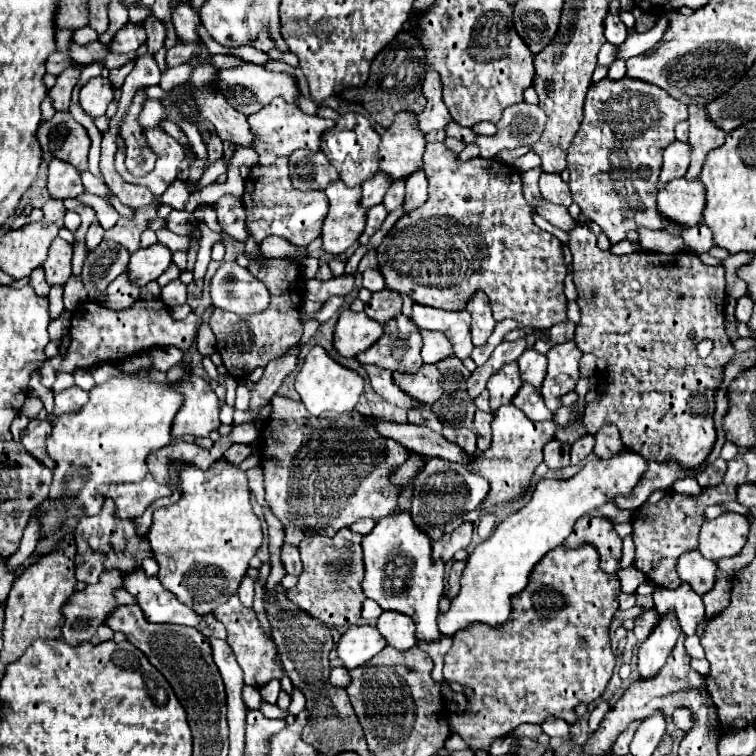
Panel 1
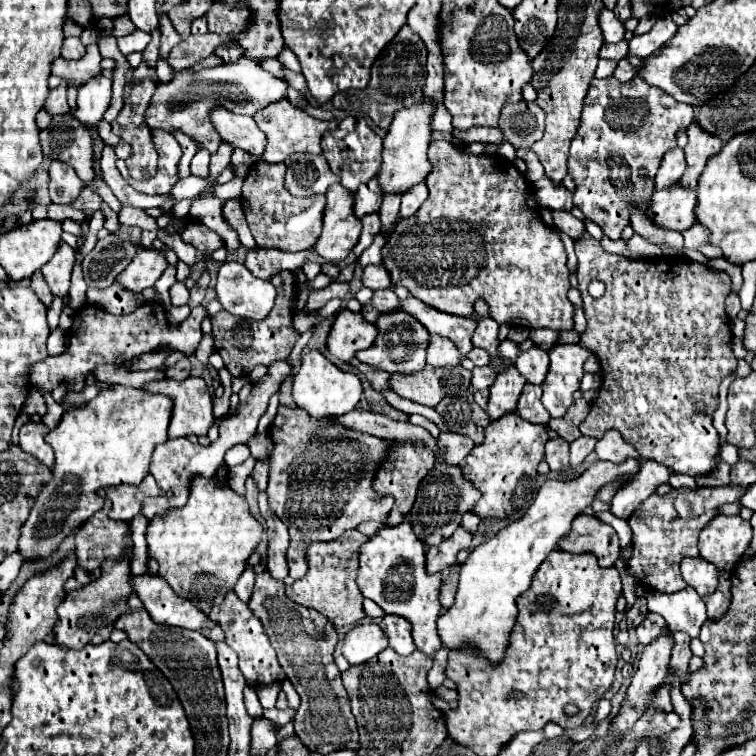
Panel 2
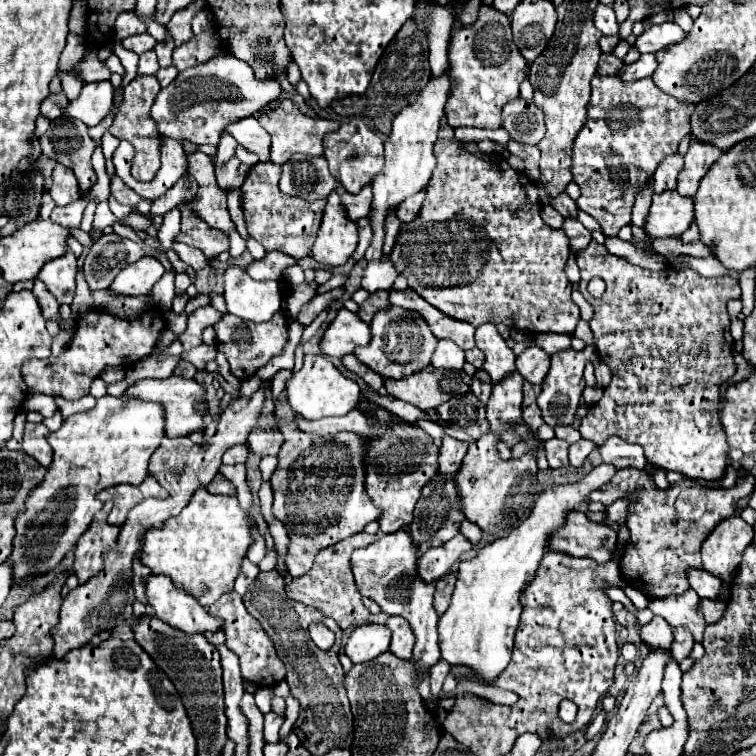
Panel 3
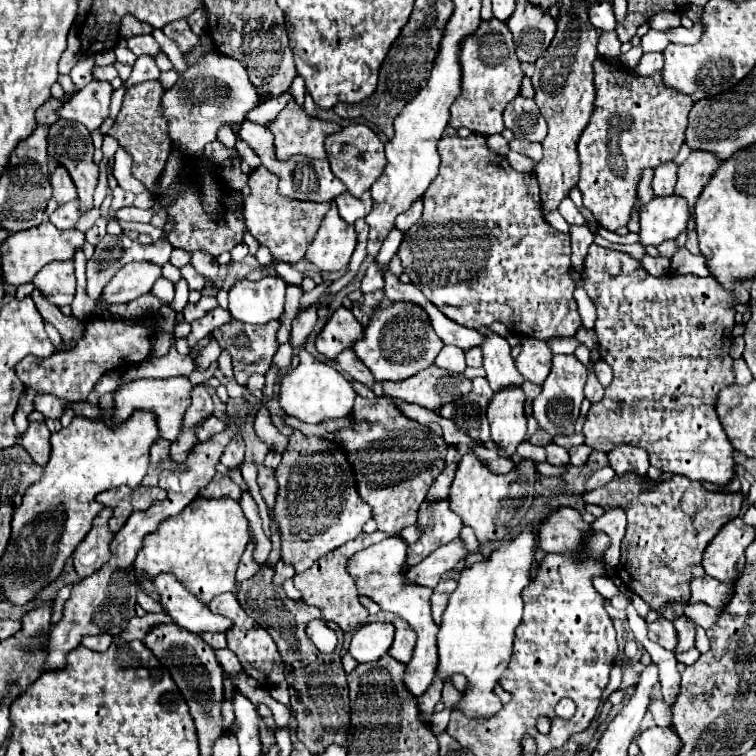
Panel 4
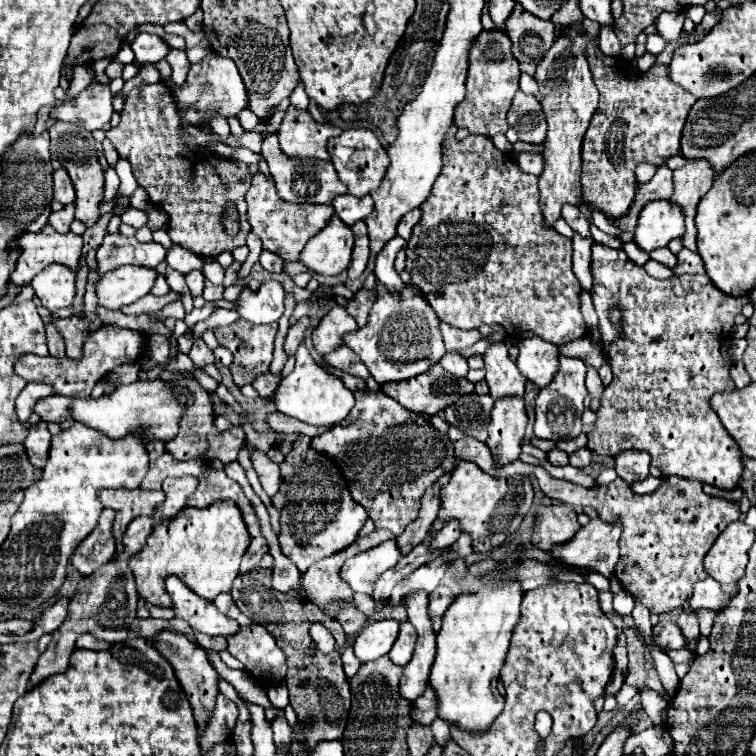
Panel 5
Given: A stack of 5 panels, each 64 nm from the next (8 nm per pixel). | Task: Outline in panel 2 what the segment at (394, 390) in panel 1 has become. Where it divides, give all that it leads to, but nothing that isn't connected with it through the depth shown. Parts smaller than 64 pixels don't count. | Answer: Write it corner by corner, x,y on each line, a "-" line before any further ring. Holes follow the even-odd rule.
352,358
350,364
356,366
356,368
368,378
368,382
372,384
372,388
374,388
376,392
392,392
392,388
388,386
388,378
390,378
388,372
384,372
384,370
376,370
376,368
368,366
368,364
362,364
362,362
356,360
356,358

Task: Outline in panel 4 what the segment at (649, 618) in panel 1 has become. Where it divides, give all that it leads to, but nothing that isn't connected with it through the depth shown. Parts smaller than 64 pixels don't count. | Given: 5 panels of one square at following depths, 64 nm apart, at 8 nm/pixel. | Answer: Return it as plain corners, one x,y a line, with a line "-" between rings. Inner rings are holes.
658,618
656,622
648,624
648,638
666,650
674,650
676,646
676,630
666,618

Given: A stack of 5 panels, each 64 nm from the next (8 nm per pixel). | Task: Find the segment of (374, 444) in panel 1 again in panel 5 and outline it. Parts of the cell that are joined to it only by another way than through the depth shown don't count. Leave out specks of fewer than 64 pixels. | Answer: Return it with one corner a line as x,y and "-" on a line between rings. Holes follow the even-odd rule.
298,436
292,444
292,450
280,464
280,474
282,486
272,498
274,508
280,512
280,548
300,572
306,572
316,560
350,546
368,520
368,512
352,500
340,466
332,458
312,450
310,440
304,440
304,436

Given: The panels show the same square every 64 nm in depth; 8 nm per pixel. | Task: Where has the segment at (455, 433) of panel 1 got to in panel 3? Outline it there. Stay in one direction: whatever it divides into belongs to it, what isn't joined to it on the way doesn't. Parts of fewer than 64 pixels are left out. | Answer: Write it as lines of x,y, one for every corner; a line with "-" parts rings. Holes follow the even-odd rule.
444,436
442,440
442,446
440,446
440,456
438,456
438,462
440,462
440,470
446,474
454,474
458,468
460,468
460,462
468,450
470,442
462,442
462,440
456,440
456,438
450,438
450,436

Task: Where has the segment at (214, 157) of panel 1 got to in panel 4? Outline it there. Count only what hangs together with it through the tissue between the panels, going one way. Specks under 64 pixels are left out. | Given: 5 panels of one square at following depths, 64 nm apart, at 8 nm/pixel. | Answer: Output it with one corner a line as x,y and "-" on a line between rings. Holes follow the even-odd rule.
210,52
198,64
188,66
178,82
164,92
160,114
168,122
168,136
172,142
186,156
198,156
204,152
204,146
208,142
216,140
220,126
242,124
248,110
260,106
264,100
266,94
260,94
256,86
252,86
246,68
240,62
220,52

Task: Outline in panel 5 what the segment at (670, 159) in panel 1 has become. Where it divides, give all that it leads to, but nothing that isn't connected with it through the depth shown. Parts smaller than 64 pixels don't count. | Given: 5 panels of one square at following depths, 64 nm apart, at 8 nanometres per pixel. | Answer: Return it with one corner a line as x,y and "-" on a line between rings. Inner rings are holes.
662,164
648,184
638,186
634,202
628,212
628,218
624,216
620,222
616,222
616,226
624,232
634,232
638,214
644,208
644,204
650,200
668,200
670,196
672,196
672,170
666,164

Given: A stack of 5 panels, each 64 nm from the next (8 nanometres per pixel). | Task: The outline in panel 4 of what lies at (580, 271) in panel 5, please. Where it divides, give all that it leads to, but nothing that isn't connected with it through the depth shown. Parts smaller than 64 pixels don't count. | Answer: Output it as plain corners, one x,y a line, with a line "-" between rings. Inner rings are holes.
570,226
570,238
572,238
572,266
580,272
584,256
588,254
588,246
594,242
594,234
586,226

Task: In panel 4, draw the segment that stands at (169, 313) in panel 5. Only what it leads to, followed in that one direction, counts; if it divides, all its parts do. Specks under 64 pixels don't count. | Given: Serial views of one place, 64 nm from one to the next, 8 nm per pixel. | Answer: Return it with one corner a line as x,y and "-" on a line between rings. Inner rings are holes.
180,278
180,282
176,284
176,298
172,300
172,304
170,304
170,308
172,310
176,310
176,312
180,312
180,310
184,310
184,306
188,304
188,284
186,284
186,280
184,278

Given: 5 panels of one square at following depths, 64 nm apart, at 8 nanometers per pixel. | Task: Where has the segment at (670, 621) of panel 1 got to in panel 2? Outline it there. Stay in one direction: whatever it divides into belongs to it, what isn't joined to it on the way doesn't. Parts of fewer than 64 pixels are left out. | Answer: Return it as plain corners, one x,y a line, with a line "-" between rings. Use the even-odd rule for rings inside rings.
666,632
642,648
642,654
638,658
638,670
632,676
630,688
622,702
622,710
610,724
610,732
614,736
628,734
634,722
646,712
648,698
666,678
672,642
674,642
672,634

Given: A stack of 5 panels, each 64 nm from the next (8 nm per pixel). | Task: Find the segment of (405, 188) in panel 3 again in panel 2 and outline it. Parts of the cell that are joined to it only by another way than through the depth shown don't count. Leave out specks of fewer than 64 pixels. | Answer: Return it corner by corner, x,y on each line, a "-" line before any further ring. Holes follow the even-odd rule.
424,98
422,104
402,108
396,112
386,136
384,136
384,148
382,148
382,166
378,172
378,180
384,192
406,192
410,186
418,184
428,176
432,170
426,150
428,144
432,142
430,134
430,116
432,116
434,106
430,104
428,98
-
376,236
374,238
374,242
362,252
362,256
358,258
358,262
360,262
360,266
364,268
364,266
368,266
368,264
382,264
382,256
380,256
380,248
384,246
384,242
386,240
380,240
380,236

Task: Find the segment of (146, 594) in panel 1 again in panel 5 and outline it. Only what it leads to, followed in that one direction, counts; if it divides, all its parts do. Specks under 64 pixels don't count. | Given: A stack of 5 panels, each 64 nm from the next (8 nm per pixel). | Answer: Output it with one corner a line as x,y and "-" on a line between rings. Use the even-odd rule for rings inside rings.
168,576
164,580
166,592
172,598
172,610
176,618
182,618
190,624
196,634
210,634
210,636
230,636
238,632
238,622
220,614
212,602
198,598
184,582
176,576

